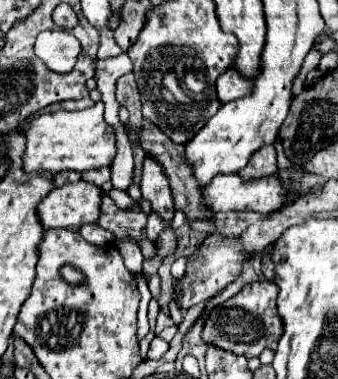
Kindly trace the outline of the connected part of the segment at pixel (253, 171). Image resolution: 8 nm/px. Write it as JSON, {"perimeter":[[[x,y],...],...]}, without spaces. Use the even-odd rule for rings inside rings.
{"perimeter":[[[266,146],[260,148],[258,152],[254,152],[254,156],[250,158],[250,162],[246,164],[246,168],[242,168],[242,172],[238,172],[244,180],[256,180],[256,178],[264,178],[270,174],[276,174],[276,150],[274,146]]]}

